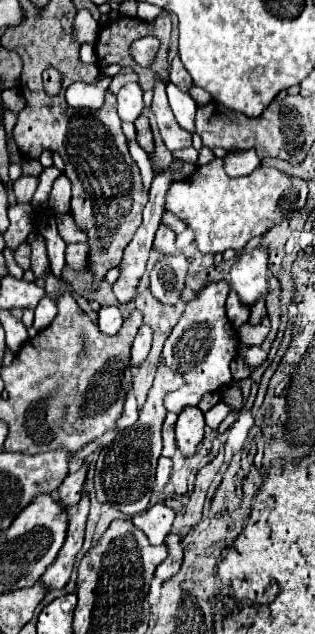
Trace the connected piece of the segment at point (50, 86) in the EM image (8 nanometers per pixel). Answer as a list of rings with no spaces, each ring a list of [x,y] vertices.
[[[48,68],[44,72],[44,90],[48,94],[56,94],[60,90],[60,80],[62,80],[60,78],[60,72],[56,68]]]

